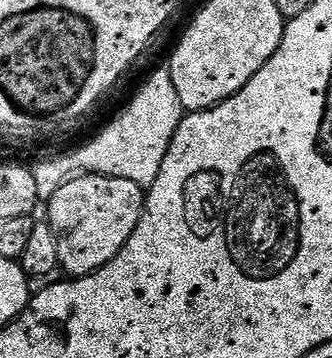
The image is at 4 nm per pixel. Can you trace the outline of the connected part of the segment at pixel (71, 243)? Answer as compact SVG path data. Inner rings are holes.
M85 173L69 178L46 202L45 220L50 225L53 235L57 235L57 255L59 256L59 268L68 278L84 277L95 273L105 263L109 263L129 243L129 235L137 231L137 223L141 223L143 203L145 200L144 186L131 182L129 179L117 179L106 177L96 173Z

